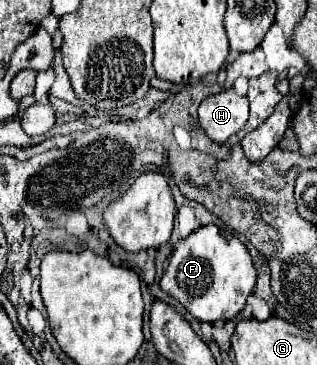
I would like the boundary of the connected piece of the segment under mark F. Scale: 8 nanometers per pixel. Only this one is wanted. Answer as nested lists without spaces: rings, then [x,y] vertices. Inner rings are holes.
[[[204,225],[180,239],[170,255],[170,263],[160,279],[160,287],[176,297],[198,321],[232,319],[254,291],[256,269],[242,241],[234,235],[224,235],[216,225]]]

